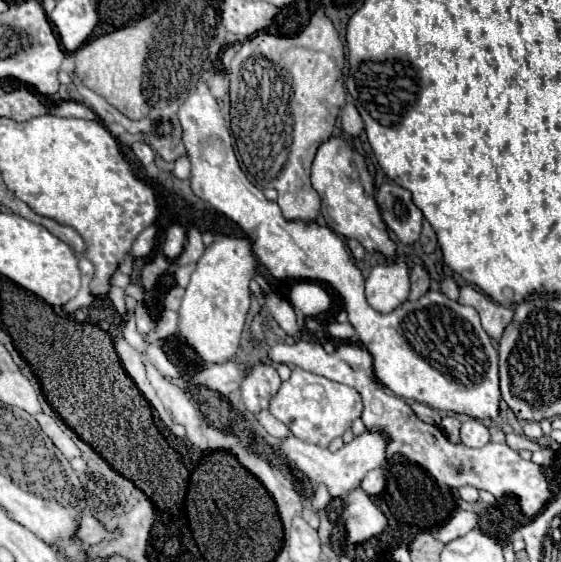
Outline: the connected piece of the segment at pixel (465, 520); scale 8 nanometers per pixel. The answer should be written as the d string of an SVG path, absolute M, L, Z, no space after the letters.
M458 510L442 528L434 530L434 536L448 544L450 540L456 540L458 536L464 536L466 532L470 532L472 528L478 526L478 514L468 512L468 510Z

